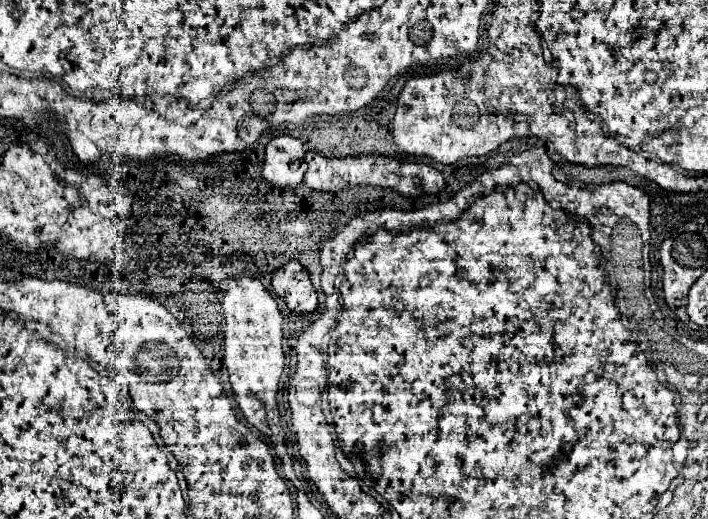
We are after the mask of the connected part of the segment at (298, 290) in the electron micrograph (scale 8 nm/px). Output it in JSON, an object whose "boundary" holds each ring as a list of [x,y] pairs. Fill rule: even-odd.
{"boundary":[[[298,260],[286,262],[272,274],[272,288],[296,316],[308,316],[318,306],[310,276]]]}

